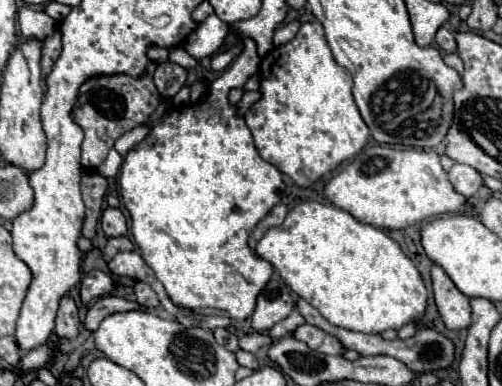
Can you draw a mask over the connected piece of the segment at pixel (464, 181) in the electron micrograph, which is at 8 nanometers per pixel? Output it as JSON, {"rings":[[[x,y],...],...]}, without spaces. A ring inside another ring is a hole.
{"rings":[[[454,164],[448,172],[448,180],[452,182],[454,190],[464,198],[472,198],[482,184],[482,176],[466,164]]]}

